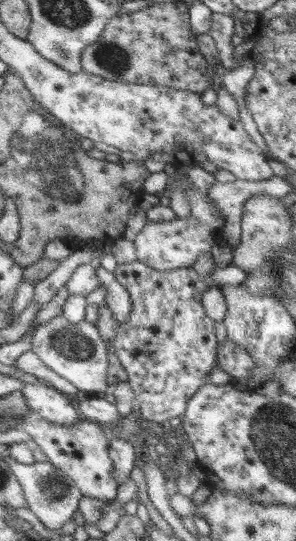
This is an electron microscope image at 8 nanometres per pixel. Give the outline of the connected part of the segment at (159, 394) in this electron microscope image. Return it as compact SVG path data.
M137 260L118 264L113 274L129 292L132 306L129 318L118 322L113 340L115 353L128 375L127 384L134 393L141 418L166 426L170 419L182 417L189 400L201 386L210 383L210 373L218 367L215 321L205 314L201 303L203 292L210 287L192 267L158 271Z

